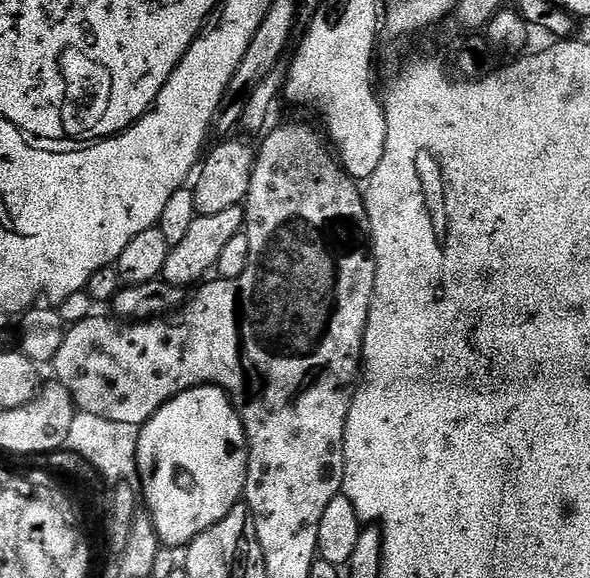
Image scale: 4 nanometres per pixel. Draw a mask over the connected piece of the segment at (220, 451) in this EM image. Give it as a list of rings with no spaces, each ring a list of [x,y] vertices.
[[[197,386],[188,392],[177,394],[172,400],[168,400],[163,404],[162,407],[142,425],[139,432],[136,474],[138,478],[146,478],[150,474],[150,487],[146,490],[146,504],[144,500],[144,506],[150,515],[152,524],[156,528],[158,541],[163,547],[185,548],[189,546],[192,540],[196,540],[196,536],[200,536],[200,532],[208,532],[208,528],[220,524],[220,520],[224,520],[224,516],[228,516],[228,512],[232,512],[232,508],[243,501],[244,491],[246,489],[246,433],[242,427],[242,421],[237,410],[234,409],[234,405],[230,402],[230,395],[220,389],[219,386]]]

